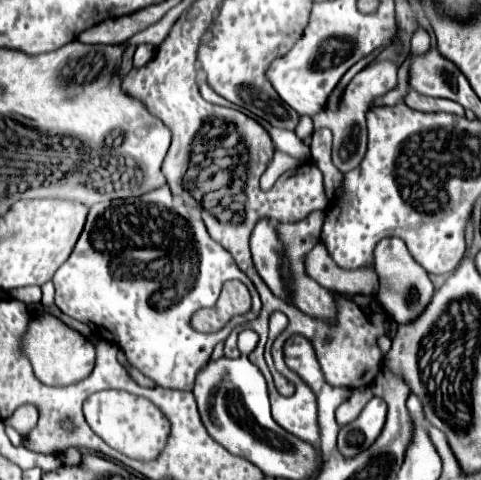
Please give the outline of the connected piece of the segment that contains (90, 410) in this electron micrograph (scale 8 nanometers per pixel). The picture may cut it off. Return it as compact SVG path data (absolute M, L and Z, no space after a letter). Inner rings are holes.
M108 389L108 391L98 391L90 395L90 399L86 399L84 403L84 417L88 425L94 429L94 433L100 435L110 447L138 461L156 459L166 447L166 441L170 435L168 417L148 399L132 395L128 391Z

